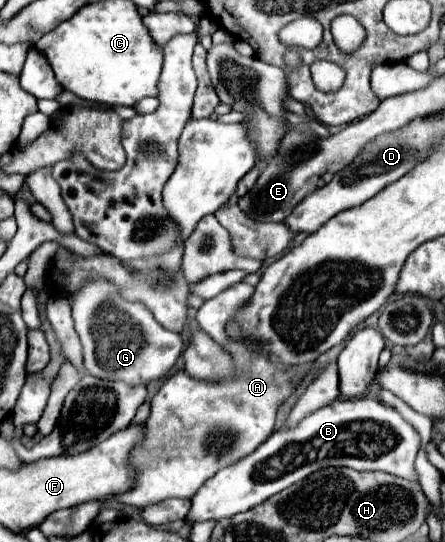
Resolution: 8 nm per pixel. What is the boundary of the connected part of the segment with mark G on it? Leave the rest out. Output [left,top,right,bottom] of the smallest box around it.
[72,282,184,386]

